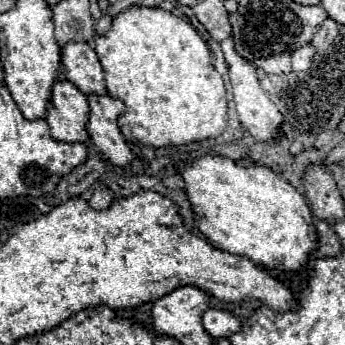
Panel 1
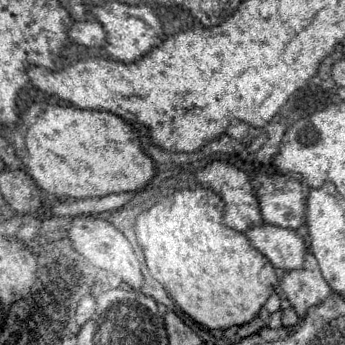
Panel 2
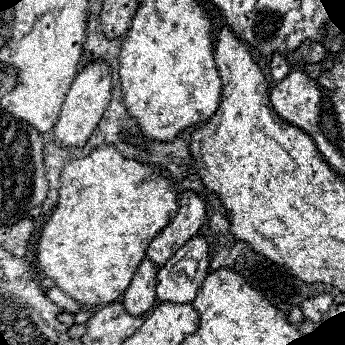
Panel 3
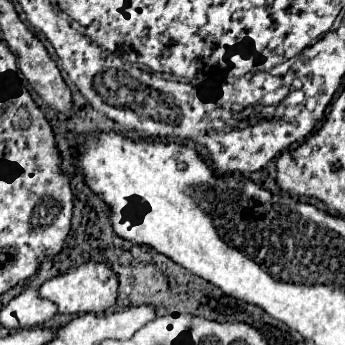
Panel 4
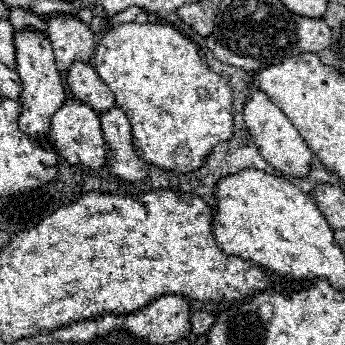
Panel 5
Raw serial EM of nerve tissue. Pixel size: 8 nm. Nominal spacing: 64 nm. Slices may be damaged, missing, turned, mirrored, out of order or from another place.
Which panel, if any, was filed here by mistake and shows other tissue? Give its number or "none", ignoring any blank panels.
4

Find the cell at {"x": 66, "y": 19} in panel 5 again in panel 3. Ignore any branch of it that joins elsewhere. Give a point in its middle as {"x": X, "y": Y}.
{"x": 110, "y": 326}

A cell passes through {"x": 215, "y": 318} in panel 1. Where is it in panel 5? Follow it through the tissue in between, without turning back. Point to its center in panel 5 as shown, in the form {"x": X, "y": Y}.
{"x": 201, "y": 321}

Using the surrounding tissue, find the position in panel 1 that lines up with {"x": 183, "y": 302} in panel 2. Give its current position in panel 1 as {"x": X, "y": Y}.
{"x": 197, "y": 48}

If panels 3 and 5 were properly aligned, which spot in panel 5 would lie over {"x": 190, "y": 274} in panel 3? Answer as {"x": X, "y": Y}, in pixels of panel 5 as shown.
{"x": 72, "y": 139}

